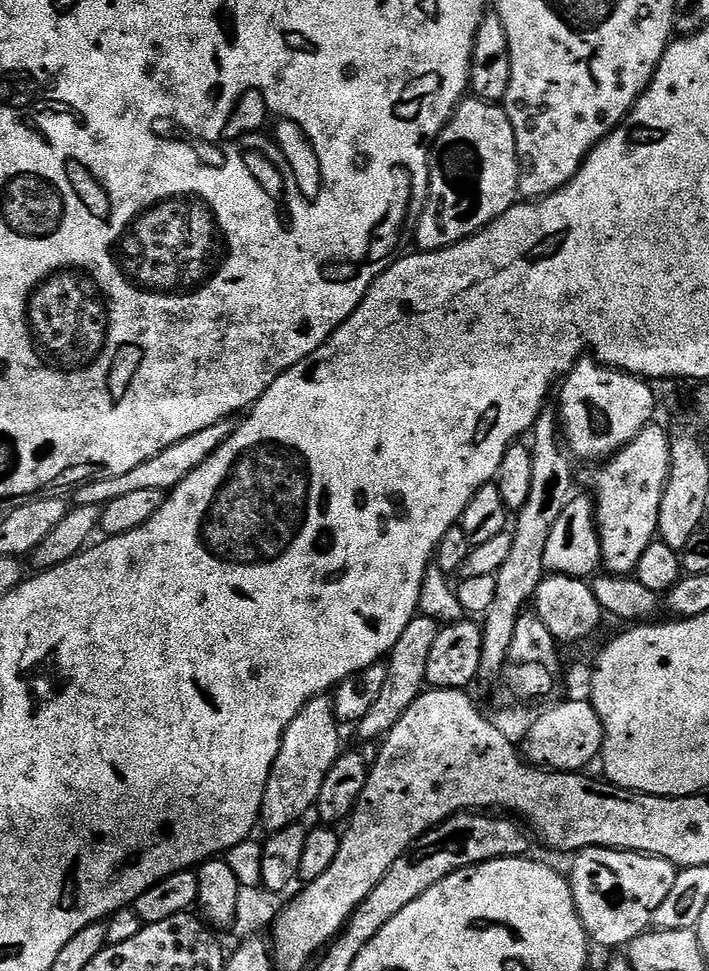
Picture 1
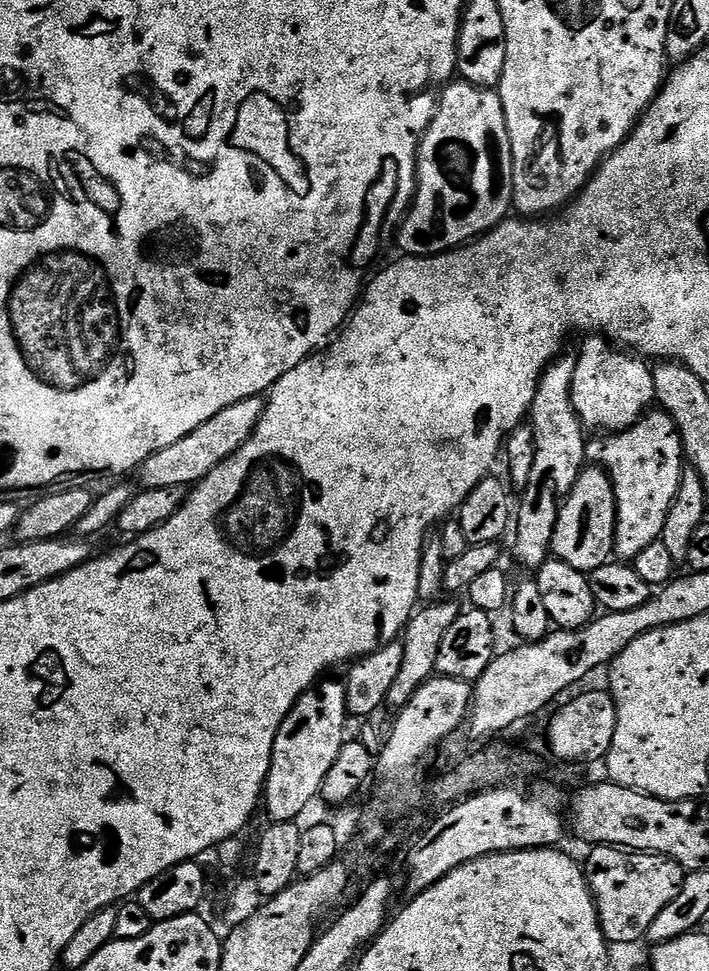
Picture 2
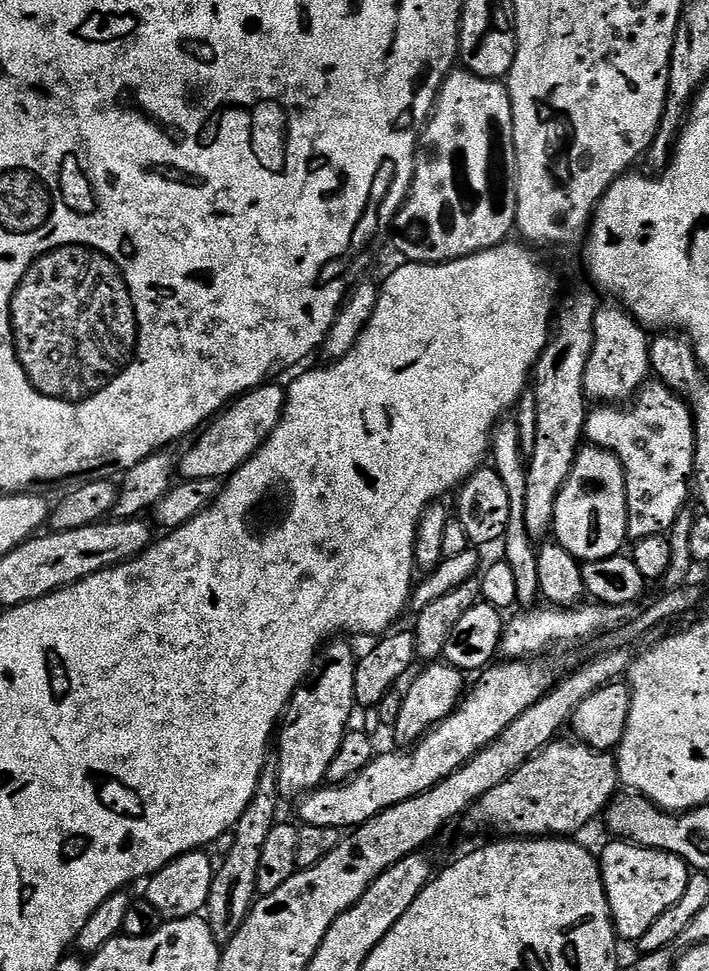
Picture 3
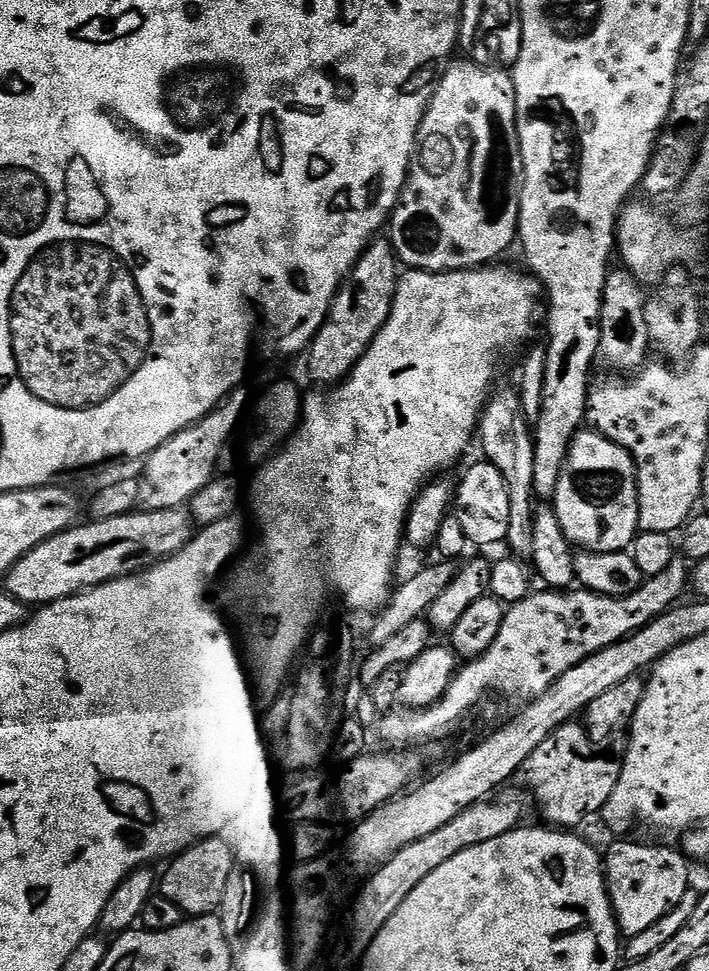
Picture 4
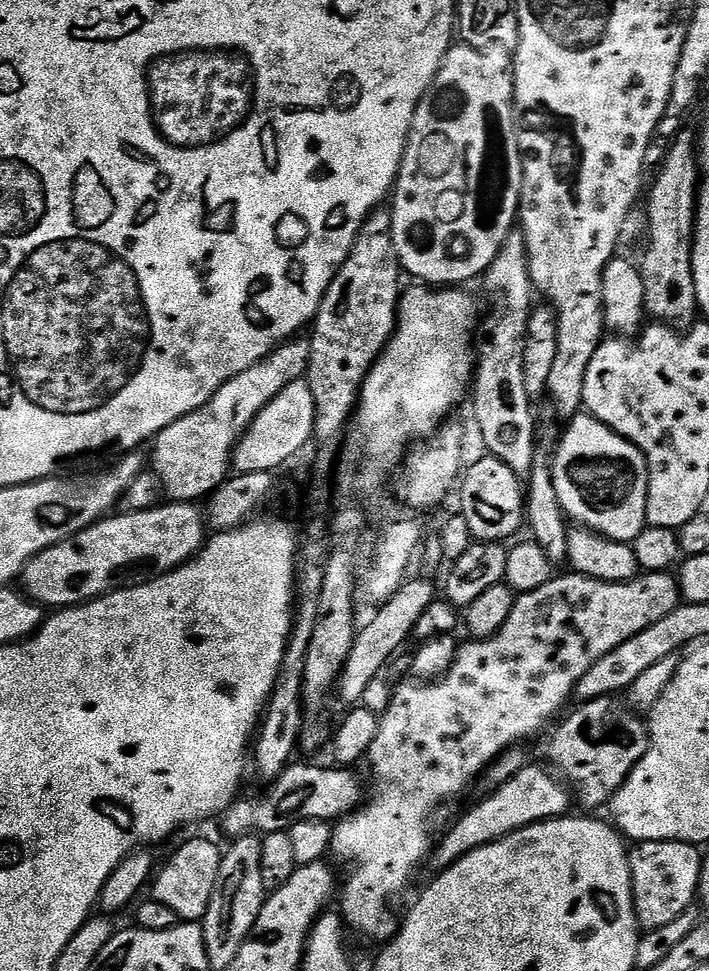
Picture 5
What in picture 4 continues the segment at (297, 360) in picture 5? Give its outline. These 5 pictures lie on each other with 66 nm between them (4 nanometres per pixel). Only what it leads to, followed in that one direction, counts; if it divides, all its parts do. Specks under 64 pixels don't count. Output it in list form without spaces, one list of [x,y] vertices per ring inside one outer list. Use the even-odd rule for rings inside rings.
[[[237,390],[225,396],[223,402],[217,406],[212,412],[208,412],[197,424],[190,425],[189,428],[183,428],[178,434],[172,435],[162,446],[155,448],[149,455],[144,464],[146,464],[146,478],[144,477],[144,508],[147,512],[161,512],[164,509],[179,509],[183,507],[187,501],[202,490],[202,486],[206,486],[214,479],[214,471],[217,468],[218,459],[221,457],[222,451],[225,449],[226,443],[233,437],[237,431],[238,425],[241,423],[240,415],[244,412],[244,407],[249,407],[248,396],[244,390]]]

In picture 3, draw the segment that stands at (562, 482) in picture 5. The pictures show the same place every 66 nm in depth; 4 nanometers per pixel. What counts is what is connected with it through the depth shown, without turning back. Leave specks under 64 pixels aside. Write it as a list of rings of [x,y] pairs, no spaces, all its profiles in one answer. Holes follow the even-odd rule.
[[[595,446],[581,447],[576,453],[576,464],[554,506],[552,532],[555,543],[581,562],[605,560],[625,551],[629,543],[626,474],[615,454]]]

